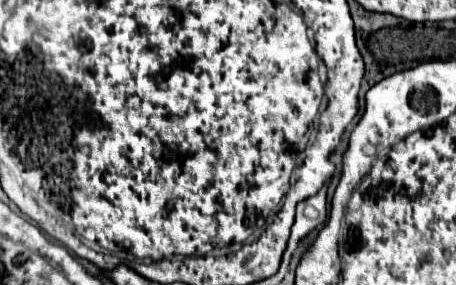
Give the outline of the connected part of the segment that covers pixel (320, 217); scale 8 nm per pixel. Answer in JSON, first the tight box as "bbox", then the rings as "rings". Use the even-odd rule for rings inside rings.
{"bbox":[284,184,326,264],"rings":[[[326,184],[324,188],[310,196],[308,200],[300,202],[298,206],[298,214],[296,214],[296,222],[292,226],[292,234],[290,234],[290,240],[288,240],[288,248],[286,248],[286,254],[284,254],[284,264],[290,262],[292,258],[292,252],[296,250],[298,242],[310,234],[318,224],[322,224],[326,220]]]}

